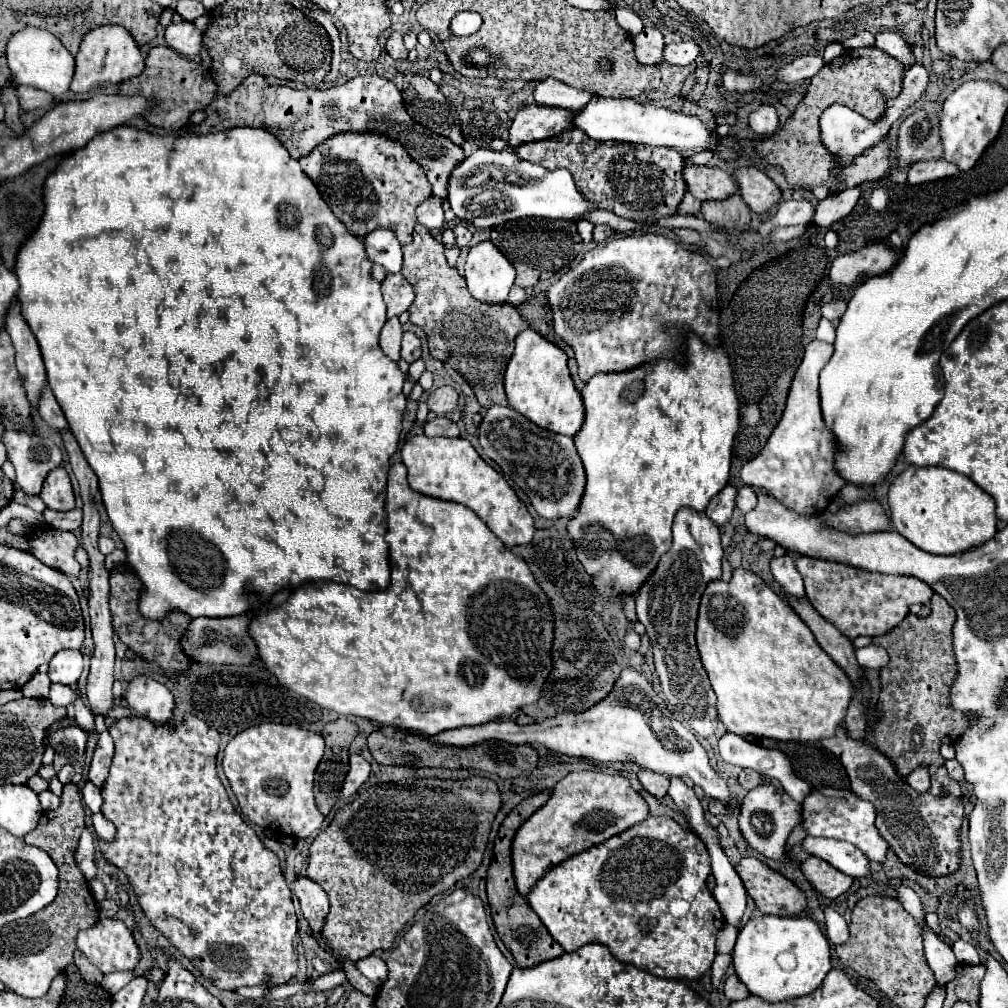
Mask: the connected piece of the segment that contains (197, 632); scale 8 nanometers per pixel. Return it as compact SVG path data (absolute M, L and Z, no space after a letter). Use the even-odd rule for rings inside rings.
M250 614L244 616L232 616L232 618L194 618L188 624L186 634L182 636L180 648L182 652L200 664L238 664L238 666L250 666L258 660L258 646L248 634L250 626Z

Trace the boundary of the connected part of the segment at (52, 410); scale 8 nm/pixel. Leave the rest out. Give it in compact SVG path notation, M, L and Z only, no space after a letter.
M44 386L42 394L38 396L38 404L36 404L36 410L38 414L42 416L44 422L48 422L52 428L56 428L58 432L62 432L62 426L68 426L66 418L64 418L64 412L60 408L60 404L56 402L50 386Z

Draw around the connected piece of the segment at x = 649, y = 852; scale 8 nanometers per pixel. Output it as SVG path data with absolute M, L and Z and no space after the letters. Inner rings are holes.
M650 816L646 822L582 850L552 866L530 890L528 902L548 928L550 936L566 950L574 952L584 944L604 944L612 956L662 978L702 978L716 958L716 934L724 926L724 916L706 886L710 856L702 840L682 828L670 816Z

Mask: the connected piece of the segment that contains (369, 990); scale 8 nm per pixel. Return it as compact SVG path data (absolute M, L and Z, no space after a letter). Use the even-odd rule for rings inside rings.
M342 962L342 966L344 966L346 974L348 974L348 982L350 982L356 990L360 990L360 992L366 994L366 996L374 996L374 994L376 994L376 986L356 970L354 962Z

